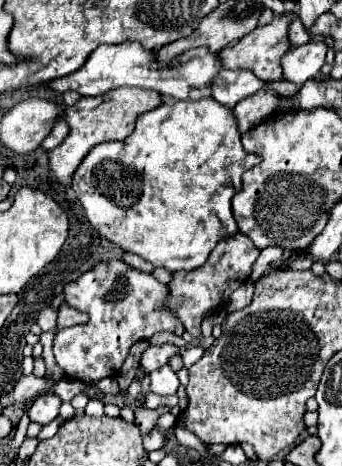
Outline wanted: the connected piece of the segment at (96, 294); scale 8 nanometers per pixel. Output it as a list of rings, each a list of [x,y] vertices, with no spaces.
[[[103,260],[103,262],[97,262],[91,270],[83,272],[79,276],[79,280],[65,284],[63,294],[65,294],[65,300],[77,312],[89,314],[89,322],[75,324],[71,328],[61,328],[55,334],[55,340],[53,340],[53,356],[55,356],[55,362],[57,362],[57,366],[69,378],[77,378],[77,380],[87,382],[87,380],[101,380],[101,378],[107,378],[107,376],[115,376],[119,372],[119,368],[121,368],[121,364],[123,364],[129,348],[135,342],[145,340],[145,338],[151,338],[155,332],[161,332],[161,330],[175,332],[177,336],[183,334],[183,330],[185,330],[175,316],[169,316],[169,312],[161,310],[161,302],[165,300],[165,294],[167,294],[165,284],[157,282],[153,278],[153,274],[139,272],[139,270],[127,266],[121,260]]]

